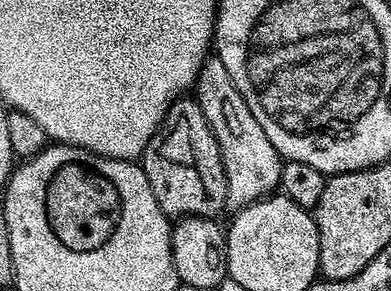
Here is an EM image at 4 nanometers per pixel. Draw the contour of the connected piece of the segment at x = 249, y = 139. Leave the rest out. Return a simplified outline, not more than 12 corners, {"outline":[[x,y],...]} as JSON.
{"outline":[[222,60],[194,86],[219,144],[225,205],[239,210],[279,187],[283,159]]}

